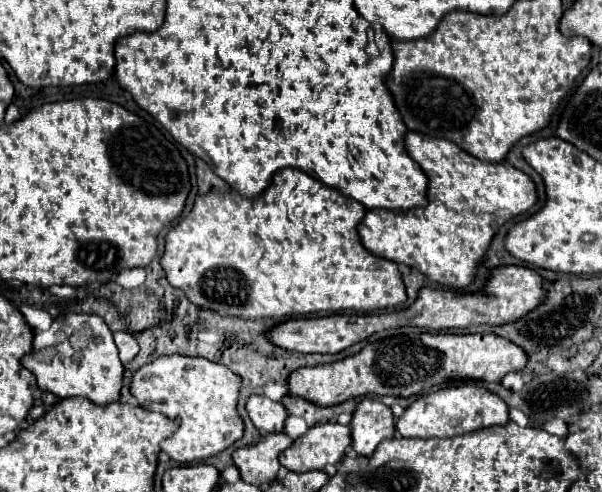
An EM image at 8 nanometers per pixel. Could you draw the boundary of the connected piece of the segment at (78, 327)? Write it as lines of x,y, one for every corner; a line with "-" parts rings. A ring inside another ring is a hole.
68,313
58,319
54,319
52,327
48,331
36,331
34,333
34,351
22,359
22,365
30,369
36,379
40,389
52,391
60,399
66,397
86,397
96,405
110,405
120,399
120,389
122,389
122,379
124,379
124,365
118,357
118,347
114,343
112,331
100,319
98,315
84,315
84,313

